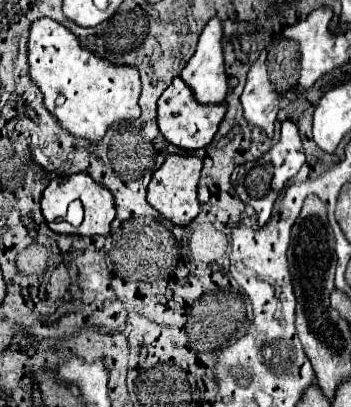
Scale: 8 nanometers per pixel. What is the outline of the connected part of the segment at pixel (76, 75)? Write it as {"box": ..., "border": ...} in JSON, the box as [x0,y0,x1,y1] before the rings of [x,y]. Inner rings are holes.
{"box":[29,19,141,141],"border":[[[37,19],[31,25],[29,35],[29,77],[45,95],[45,107],[59,119],[61,127],[75,137],[99,141],[111,123],[123,119],[137,119],[141,79],[139,71],[129,65],[107,63],[93,51],[87,51],[79,39],[55,19]],[[63,95],[65,103],[55,105],[55,99]]]}

